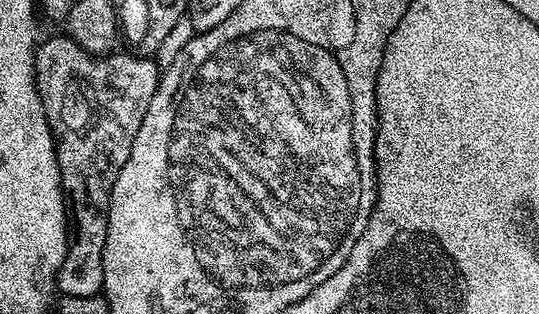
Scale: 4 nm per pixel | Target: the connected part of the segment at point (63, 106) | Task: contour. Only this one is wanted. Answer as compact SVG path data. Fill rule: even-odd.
M61 35L37 45L34 77L58 151L62 195L68 198L68 228L72 233L66 257L58 271L56 288L62 296L88 298L102 291L104 242L108 238L112 186L116 186L116 178L120 170L124 170L124 162L128 162L132 142L136 142L136 134L140 134L140 122L144 122L144 114L148 114L148 106L158 89L160 68L151 57L131 54L129 51L118 50L109 56L93 56L70 39L69 35Z

